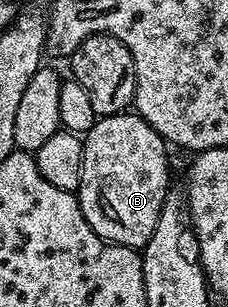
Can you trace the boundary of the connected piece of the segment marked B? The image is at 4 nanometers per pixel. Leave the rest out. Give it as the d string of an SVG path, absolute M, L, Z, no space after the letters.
M123 112L121 114L113 114L107 118L98 118L95 121L94 127L82 138L84 164L82 165L82 179L78 185L76 197L80 208L84 212L84 220L88 220L90 227L102 238L106 239L106 241L113 242L116 246L141 248L145 246L146 242L152 236L152 232L156 232L156 220L160 220L162 205L166 202L166 195L168 193L166 181L170 178L170 162L166 159L166 150L168 151L166 139L161 138L137 112Z

